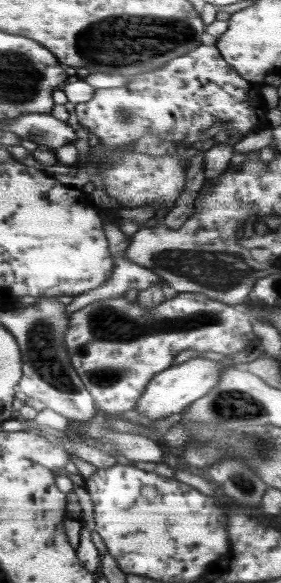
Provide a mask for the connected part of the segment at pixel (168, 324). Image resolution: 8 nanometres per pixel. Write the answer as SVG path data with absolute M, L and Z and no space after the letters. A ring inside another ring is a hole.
M178 291L178 294L173 298L165 300L155 307L141 307L138 302L130 302L127 300L125 295L90 303L83 307L83 309L73 312L73 315L69 317L67 331L64 332L64 342L66 343L66 350L69 354L72 366L78 373L81 381L85 384L85 387L89 390L89 393L93 396L94 401L99 404L101 415L113 415L115 413L123 413L124 411L134 409L135 404L138 402L147 384L150 383L151 378L153 378L155 374L169 368L173 363L173 359L175 359L175 356L179 352L185 351L185 349L193 349L197 352L203 352L203 355L206 351L215 351L226 356L235 355L242 349L246 349L246 347L250 346L251 341L255 338L256 336L253 334L251 322L244 312L243 305L225 305L225 303L221 303L219 300L209 299L206 295L201 293L181 293L180 291Z

